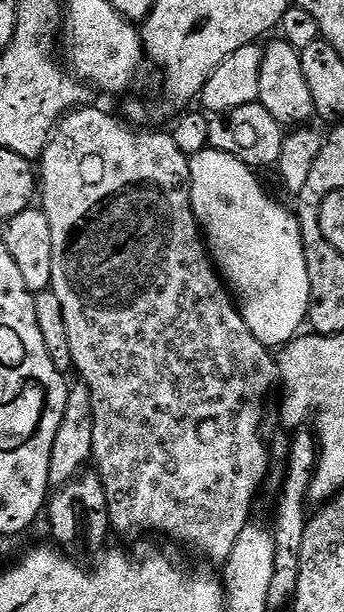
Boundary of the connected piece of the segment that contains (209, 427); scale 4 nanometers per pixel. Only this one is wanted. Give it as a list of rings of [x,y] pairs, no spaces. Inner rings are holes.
[[[79,107],[66,114],[50,135],[50,141],[42,150],[40,158],[40,208],[48,219],[48,227],[52,227],[52,279],[50,289],[60,299],[64,307],[64,327],[68,327],[68,347],[72,347],[72,369],[76,374],[79,373],[81,384],[88,387],[92,395],[92,411],[94,412],[94,438],[92,447],[94,456],[92,458],[93,468],[98,477],[104,483],[104,495],[108,495],[108,515],[110,516],[110,528],[115,534],[127,533],[130,537],[138,537],[141,533],[163,533],[166,537],[171,537],[174,541],[179,541],[182,545],[187,545],[190,549],[195,549],[202,557],[207,557],[210,561],[225,563],[232,555],[232,547],[236,547],[236,539],[240,539],[240,531],[251,524],[252,517],[250,512],[254,509],[254,496],[258,493],[258,487],[270,467],[270,453],[266,450],[266,441],[262,438],[262,420],[266,417],[266,396],[270,392],[275,392],[276,382],[278,381],[278,367],[271,350],[265,345],[261,345],[248,331],[248,323],[244,323],[241,313],[238,312],[237,304],[227,286],[224,284],[212,258],[206,242],[202,235],[194,208],[190,202],[190,158],[176,147],[173,136],[166,133],[141,133],[141,128],[131,127],[125,120],[113,117],[110,113],[105,113],[102,109],[90,109],[91,107]]]

